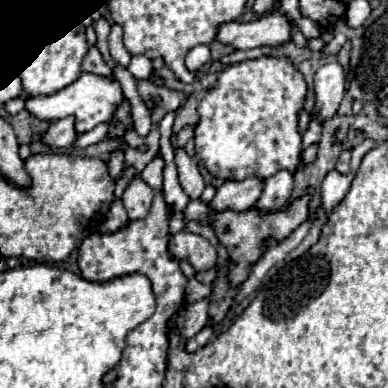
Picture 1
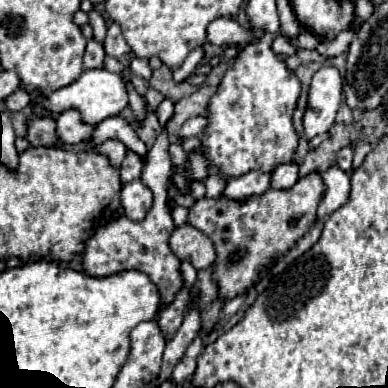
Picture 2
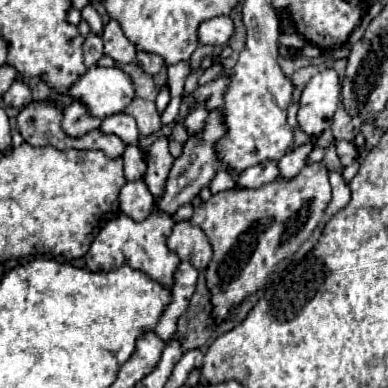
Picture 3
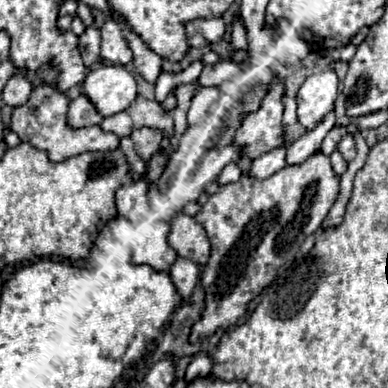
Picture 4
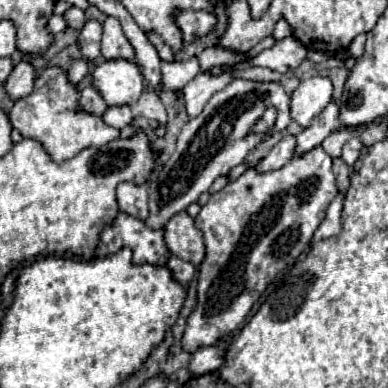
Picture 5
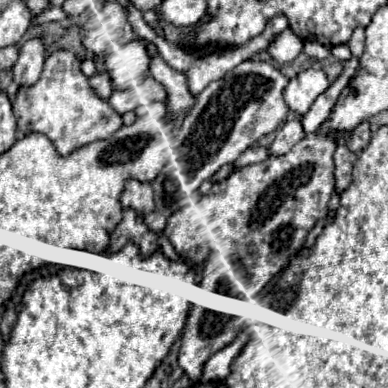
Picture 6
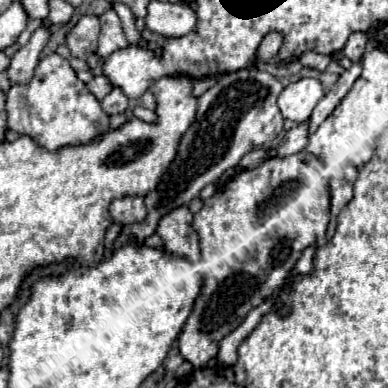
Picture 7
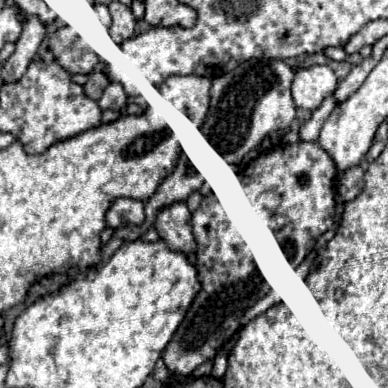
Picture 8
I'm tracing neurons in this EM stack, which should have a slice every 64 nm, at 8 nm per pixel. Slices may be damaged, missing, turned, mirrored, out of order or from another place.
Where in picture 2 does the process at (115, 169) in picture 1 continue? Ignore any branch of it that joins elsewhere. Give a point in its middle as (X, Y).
(115, 151)

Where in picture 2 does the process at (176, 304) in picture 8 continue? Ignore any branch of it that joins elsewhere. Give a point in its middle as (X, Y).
(41, 339)

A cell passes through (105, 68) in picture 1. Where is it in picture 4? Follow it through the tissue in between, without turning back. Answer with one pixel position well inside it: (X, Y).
(89, 45)

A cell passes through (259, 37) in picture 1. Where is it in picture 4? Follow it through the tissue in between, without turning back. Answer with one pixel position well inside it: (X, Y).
(200, 33)

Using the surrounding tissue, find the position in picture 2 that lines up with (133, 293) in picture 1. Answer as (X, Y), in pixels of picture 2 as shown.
(133, 293)

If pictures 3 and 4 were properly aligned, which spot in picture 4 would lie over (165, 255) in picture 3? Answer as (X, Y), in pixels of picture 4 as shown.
(167, 253)

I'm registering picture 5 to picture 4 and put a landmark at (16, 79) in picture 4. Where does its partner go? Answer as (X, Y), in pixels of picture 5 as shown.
(18, 77)

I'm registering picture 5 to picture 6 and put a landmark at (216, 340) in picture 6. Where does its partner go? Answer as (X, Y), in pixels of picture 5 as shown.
(217, 329)

